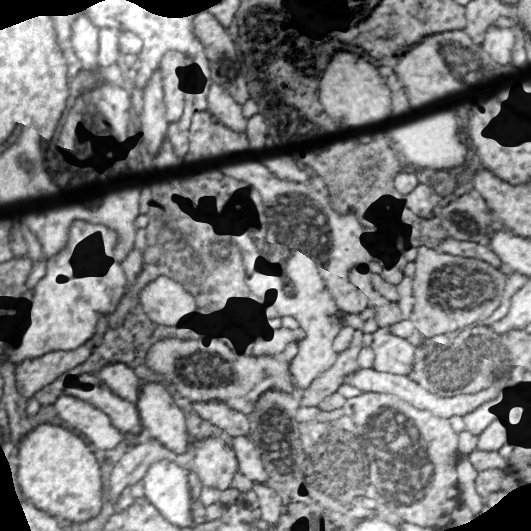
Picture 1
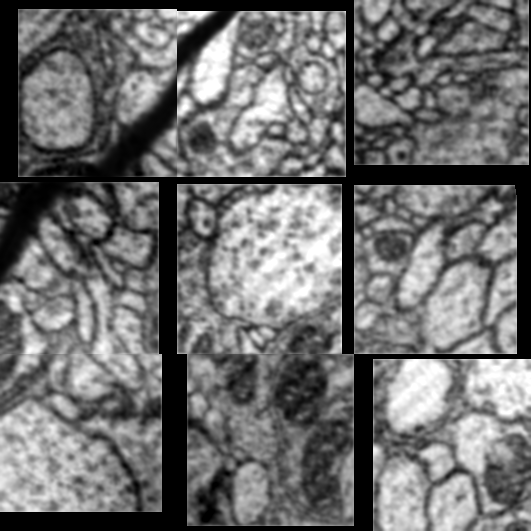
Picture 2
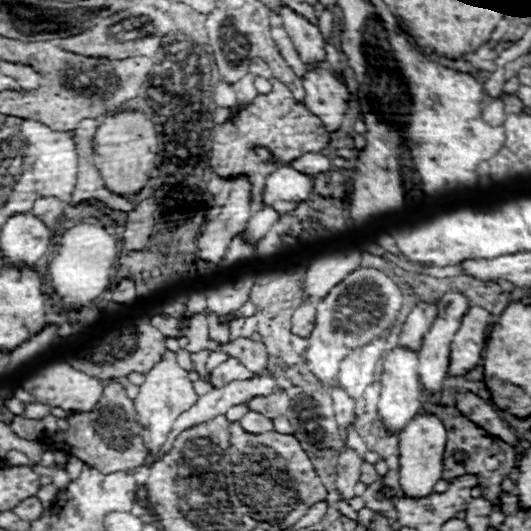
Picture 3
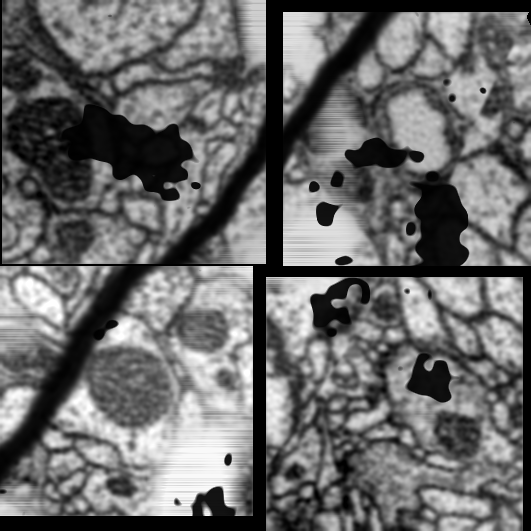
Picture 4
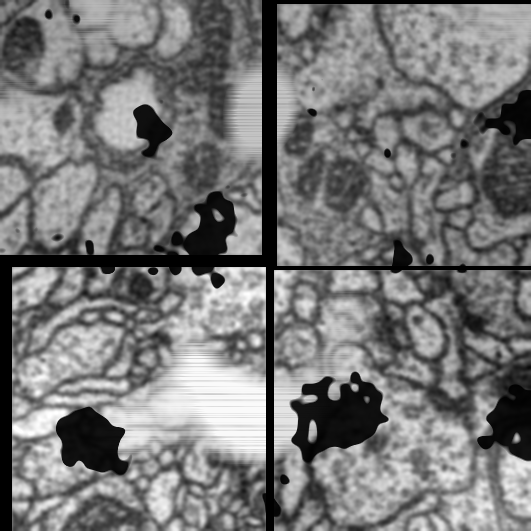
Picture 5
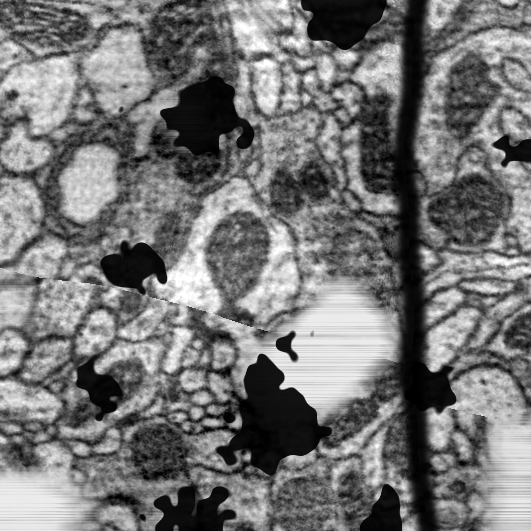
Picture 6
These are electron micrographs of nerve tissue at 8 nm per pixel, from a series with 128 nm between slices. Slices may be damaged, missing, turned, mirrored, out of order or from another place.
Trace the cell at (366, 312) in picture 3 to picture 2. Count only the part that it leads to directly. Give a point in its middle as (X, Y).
(218, 172)

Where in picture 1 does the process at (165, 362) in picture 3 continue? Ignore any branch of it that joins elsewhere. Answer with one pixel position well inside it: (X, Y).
(393, 355)

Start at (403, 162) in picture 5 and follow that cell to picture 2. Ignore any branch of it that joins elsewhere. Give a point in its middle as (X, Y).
(84, 324)

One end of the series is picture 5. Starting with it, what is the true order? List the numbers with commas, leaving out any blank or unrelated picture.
5, 2, 4, 6, 1, 3

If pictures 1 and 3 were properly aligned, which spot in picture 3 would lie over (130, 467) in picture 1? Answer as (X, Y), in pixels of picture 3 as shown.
(454, 397)

